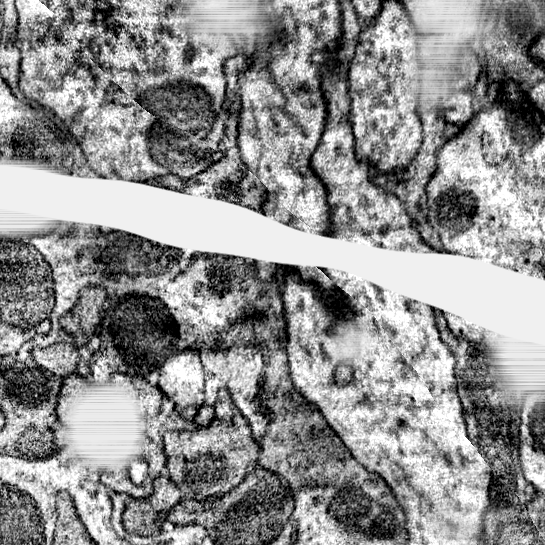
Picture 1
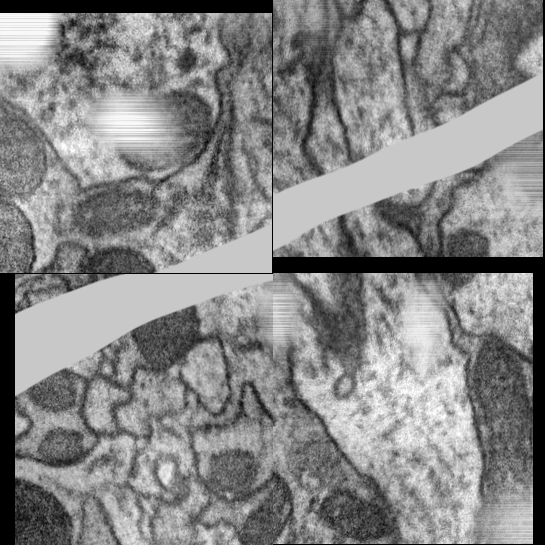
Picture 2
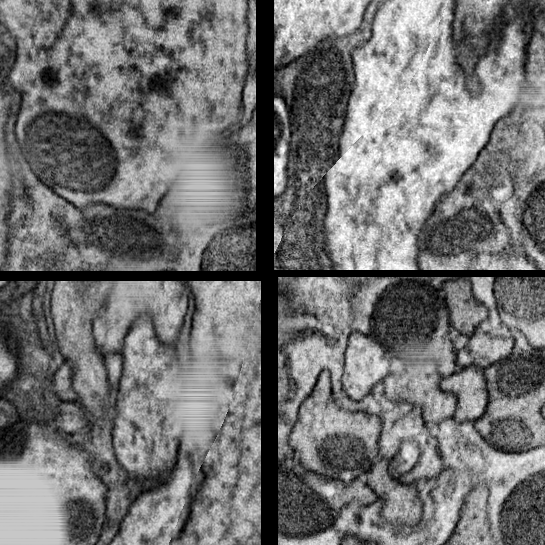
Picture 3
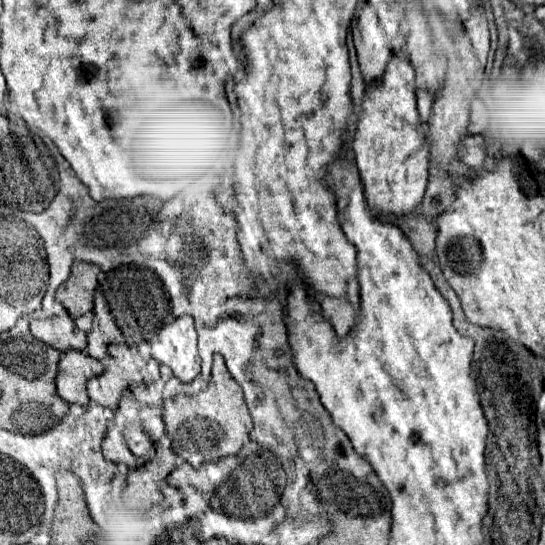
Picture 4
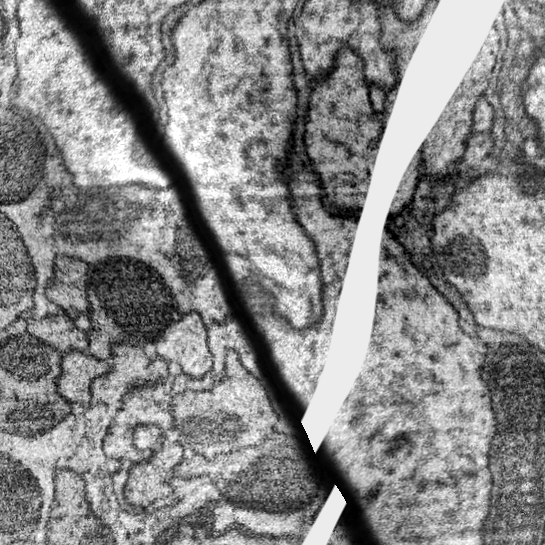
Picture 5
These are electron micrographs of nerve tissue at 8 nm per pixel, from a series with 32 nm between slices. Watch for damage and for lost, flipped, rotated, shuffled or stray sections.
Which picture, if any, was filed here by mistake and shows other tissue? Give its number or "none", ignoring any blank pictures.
none

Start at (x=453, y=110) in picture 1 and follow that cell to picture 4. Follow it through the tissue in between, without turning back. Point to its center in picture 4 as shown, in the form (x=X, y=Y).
(x=474, y=147)

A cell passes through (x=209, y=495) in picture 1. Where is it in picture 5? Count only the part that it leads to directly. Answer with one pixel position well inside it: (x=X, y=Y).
(x=219, y=421)

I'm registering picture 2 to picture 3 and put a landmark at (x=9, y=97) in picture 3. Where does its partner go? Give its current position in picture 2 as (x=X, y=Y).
(x=225, y=76)

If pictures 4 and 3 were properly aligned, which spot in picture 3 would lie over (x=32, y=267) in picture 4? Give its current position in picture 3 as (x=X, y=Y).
(x=510, y=285)

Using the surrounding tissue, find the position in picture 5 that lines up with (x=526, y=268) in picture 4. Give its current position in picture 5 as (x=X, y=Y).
(x=531, y=267)

